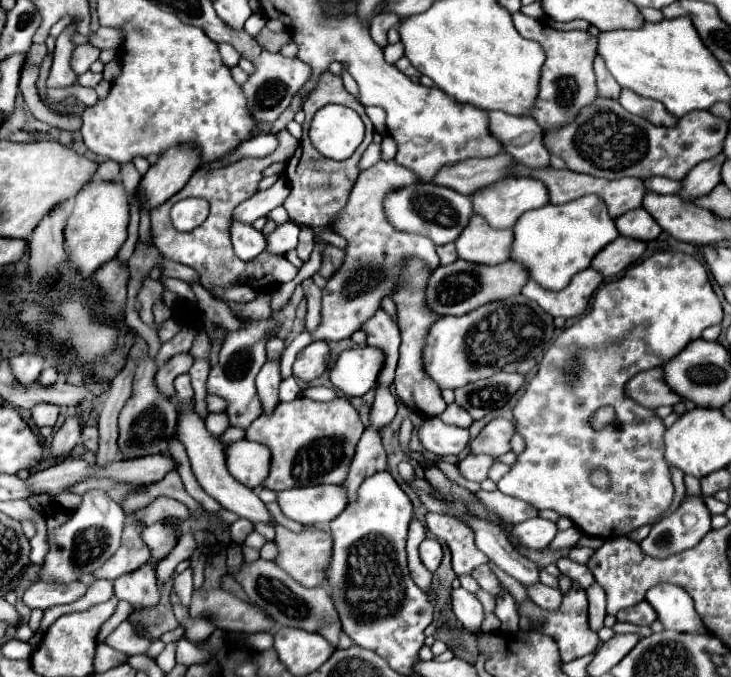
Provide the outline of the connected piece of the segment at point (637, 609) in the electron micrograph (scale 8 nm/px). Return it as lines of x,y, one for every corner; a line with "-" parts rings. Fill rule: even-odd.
642,601
640,605
634,605
632,609
620,611
616,619
624,623
634,623
634,625
650,625
656,621
656,611
646,601

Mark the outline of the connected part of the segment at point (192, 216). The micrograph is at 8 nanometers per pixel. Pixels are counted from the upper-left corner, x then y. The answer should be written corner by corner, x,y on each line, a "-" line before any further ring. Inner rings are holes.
182,199
172,211
170,219
178,231
192,231
208,217
208,201
204,199

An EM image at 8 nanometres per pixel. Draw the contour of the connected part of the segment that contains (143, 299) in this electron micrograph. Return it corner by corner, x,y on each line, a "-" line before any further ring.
150,277
144,279
144,285
138,293
138,301
142,303
142,309
140,309
140,317
144,323
152,325
154,327
154,317
152,317
152,305
156,301
162,301
162,285
158,281
152,281

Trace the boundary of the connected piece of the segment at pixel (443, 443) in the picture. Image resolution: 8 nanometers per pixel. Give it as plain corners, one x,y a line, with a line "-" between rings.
426,417
418,429
418,439
430,453
444,457
458,455
460,451
464,451
470,441
470,435
468,429
444,425
440,417

